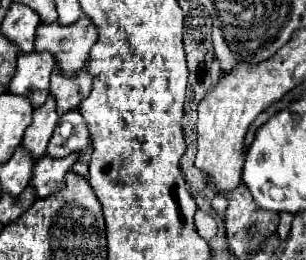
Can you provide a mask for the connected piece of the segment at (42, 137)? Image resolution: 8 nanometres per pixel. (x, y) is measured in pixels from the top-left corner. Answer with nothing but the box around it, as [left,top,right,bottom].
[22,95,58,159]

